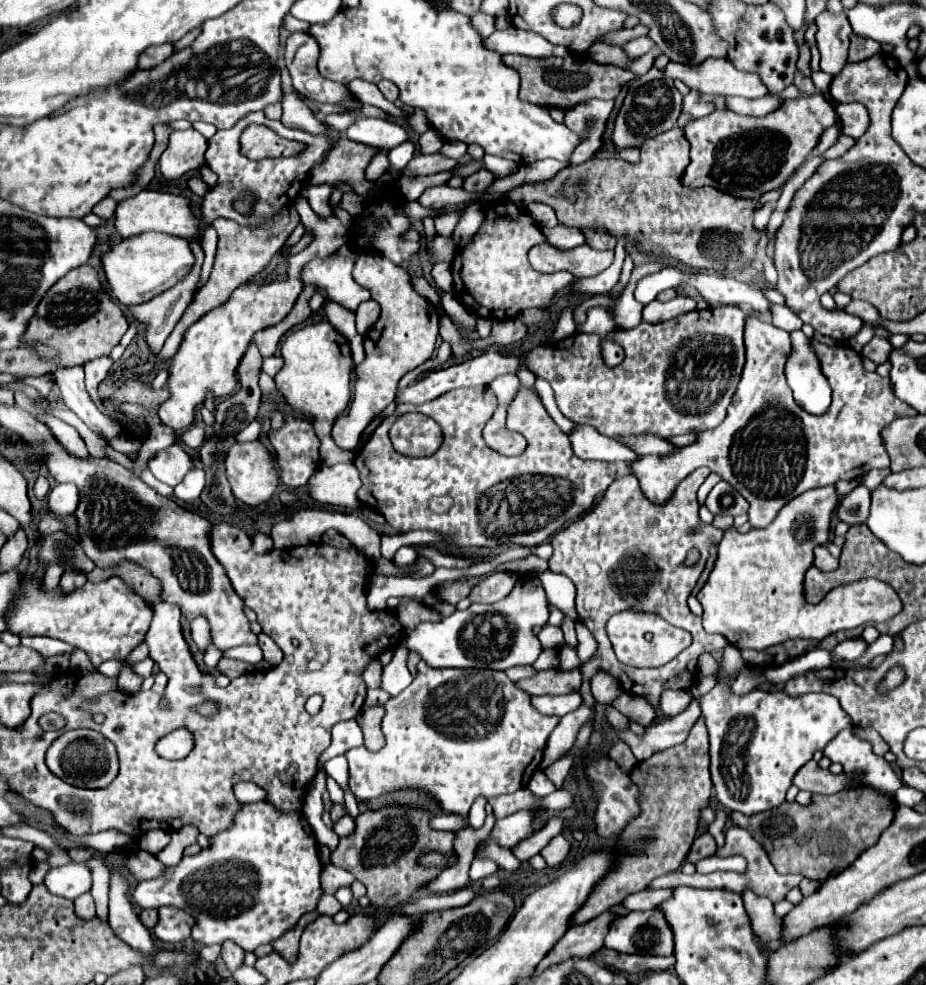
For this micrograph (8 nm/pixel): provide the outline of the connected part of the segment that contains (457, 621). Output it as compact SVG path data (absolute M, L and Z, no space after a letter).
M521 578L505 600L495 604L471 604L467 610L457 610L441 622L419 622L415 628L403 630L401 644L417 652L431 668L505 670L533 664L539 658L543 646L533 628L545 624L547 618L547 598L539 578Z

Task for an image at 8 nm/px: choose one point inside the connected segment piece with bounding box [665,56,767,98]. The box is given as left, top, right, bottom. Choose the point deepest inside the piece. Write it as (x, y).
(717, 76)

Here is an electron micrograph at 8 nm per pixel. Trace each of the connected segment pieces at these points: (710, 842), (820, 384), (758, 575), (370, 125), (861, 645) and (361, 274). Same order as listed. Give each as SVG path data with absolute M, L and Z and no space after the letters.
M705 832L705 834L699 834L699 836L695 838L695 842L693 842L693 846L691 846L691 852L687 854L687 860L695 864L697 860L707 858L707 856L713 856L715 852L717 852L715 838L713 838L709 832Z
M801 330L791 332L793 352L785 364L787 384L793 390L793 398L801 408L811 414L823 414L831 404L831 388L821 372L817 354L813 352L813 338L807 338Z
M835 486L813 488L793 498L789 504L785 504L785 508L781 508L775 520L763 530L749 530L741 534L735 528L729 528L717 546L715 566L705 586L697 594L705 610L703 628L707 632L723 634L729 640L729 644L733 644L735 648L765 650L769 646L775 646L791 638L825 638L827 634L837 630L857 628L861 624L875 624L893 618L901 610L901 600L897 592L889 588L887 582L879 582L879 580L861 580L851 586L837 586L825 596L821 604L809 604L805 600L803 580L805 580L805 572L813 566L813 548L829 540L831 516L837 504L839 504L839 494Z
M359 116L347 130L345 136L353 142L361 142L367 146L373 146L377 150L391 150L397 144L407 140L405 128L391 120L381 120L381 118L363 118Z
M851 638L841 642L835 650L833 650L833 666L841 666L847 660L857 660L867 652L869 644L863 638Z
M365 252L357 258L353 278L369 288L371 298L381 306L381 316L363 336L365 360L355 366L355 388L349 412L337 416L331 430L339 448L359 446L361 434L373 416L393 402L399 380L433 356L439 334L439 312L433 306L425 306L425 298L415 292L411 274L403 266L389 262L385 256Z

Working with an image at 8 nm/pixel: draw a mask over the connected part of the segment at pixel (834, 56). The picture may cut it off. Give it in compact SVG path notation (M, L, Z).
M823 10L815 18L815 24L817 24L817 48L821 54L821 70L835 76L845 66L853 28L845 12L833 14L829 10Z

